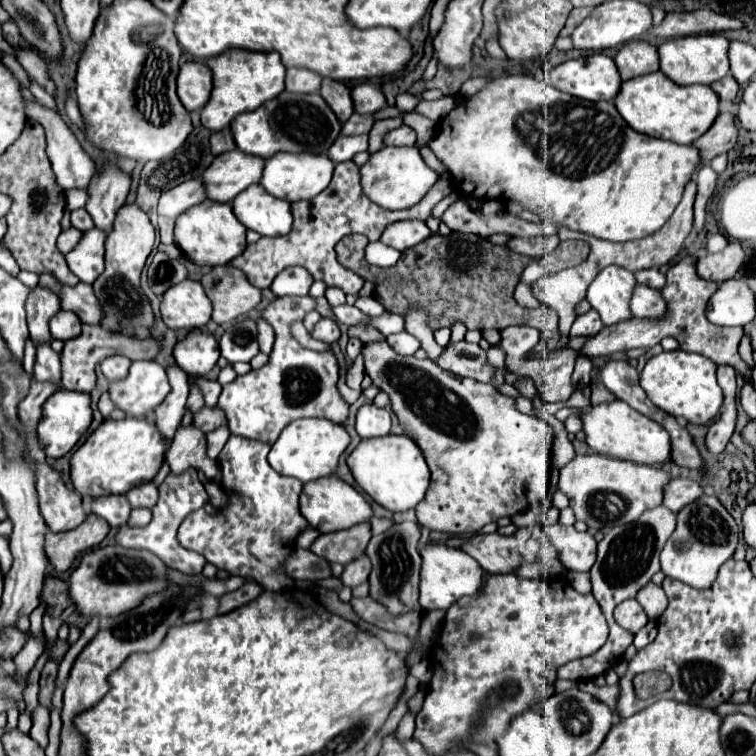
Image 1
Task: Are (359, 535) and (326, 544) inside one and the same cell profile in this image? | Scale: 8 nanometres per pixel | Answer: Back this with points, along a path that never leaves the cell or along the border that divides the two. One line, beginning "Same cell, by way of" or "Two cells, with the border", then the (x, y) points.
Same cell, by way of (340, 538)

